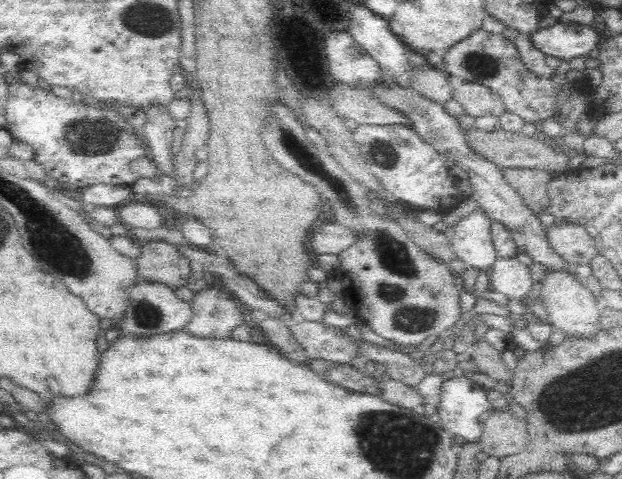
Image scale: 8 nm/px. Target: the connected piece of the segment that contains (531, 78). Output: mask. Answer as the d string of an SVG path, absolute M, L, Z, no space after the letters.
M482 28L470 33L466 39L460 40L460 43L456 43L454 47L446 50L444 53L444 65L446 73L450 75L455 83L479 82L480 85L490 88L502 98L506 111L519 115L525 123L541 125L548 117L554 116L557 118L554 113L562 107L562 104L572 95L574 90L574 83L569 82L564 84L563 88L558 92L551 78L540 78L527 68L512 40L504 38L502 34L487 33Z

